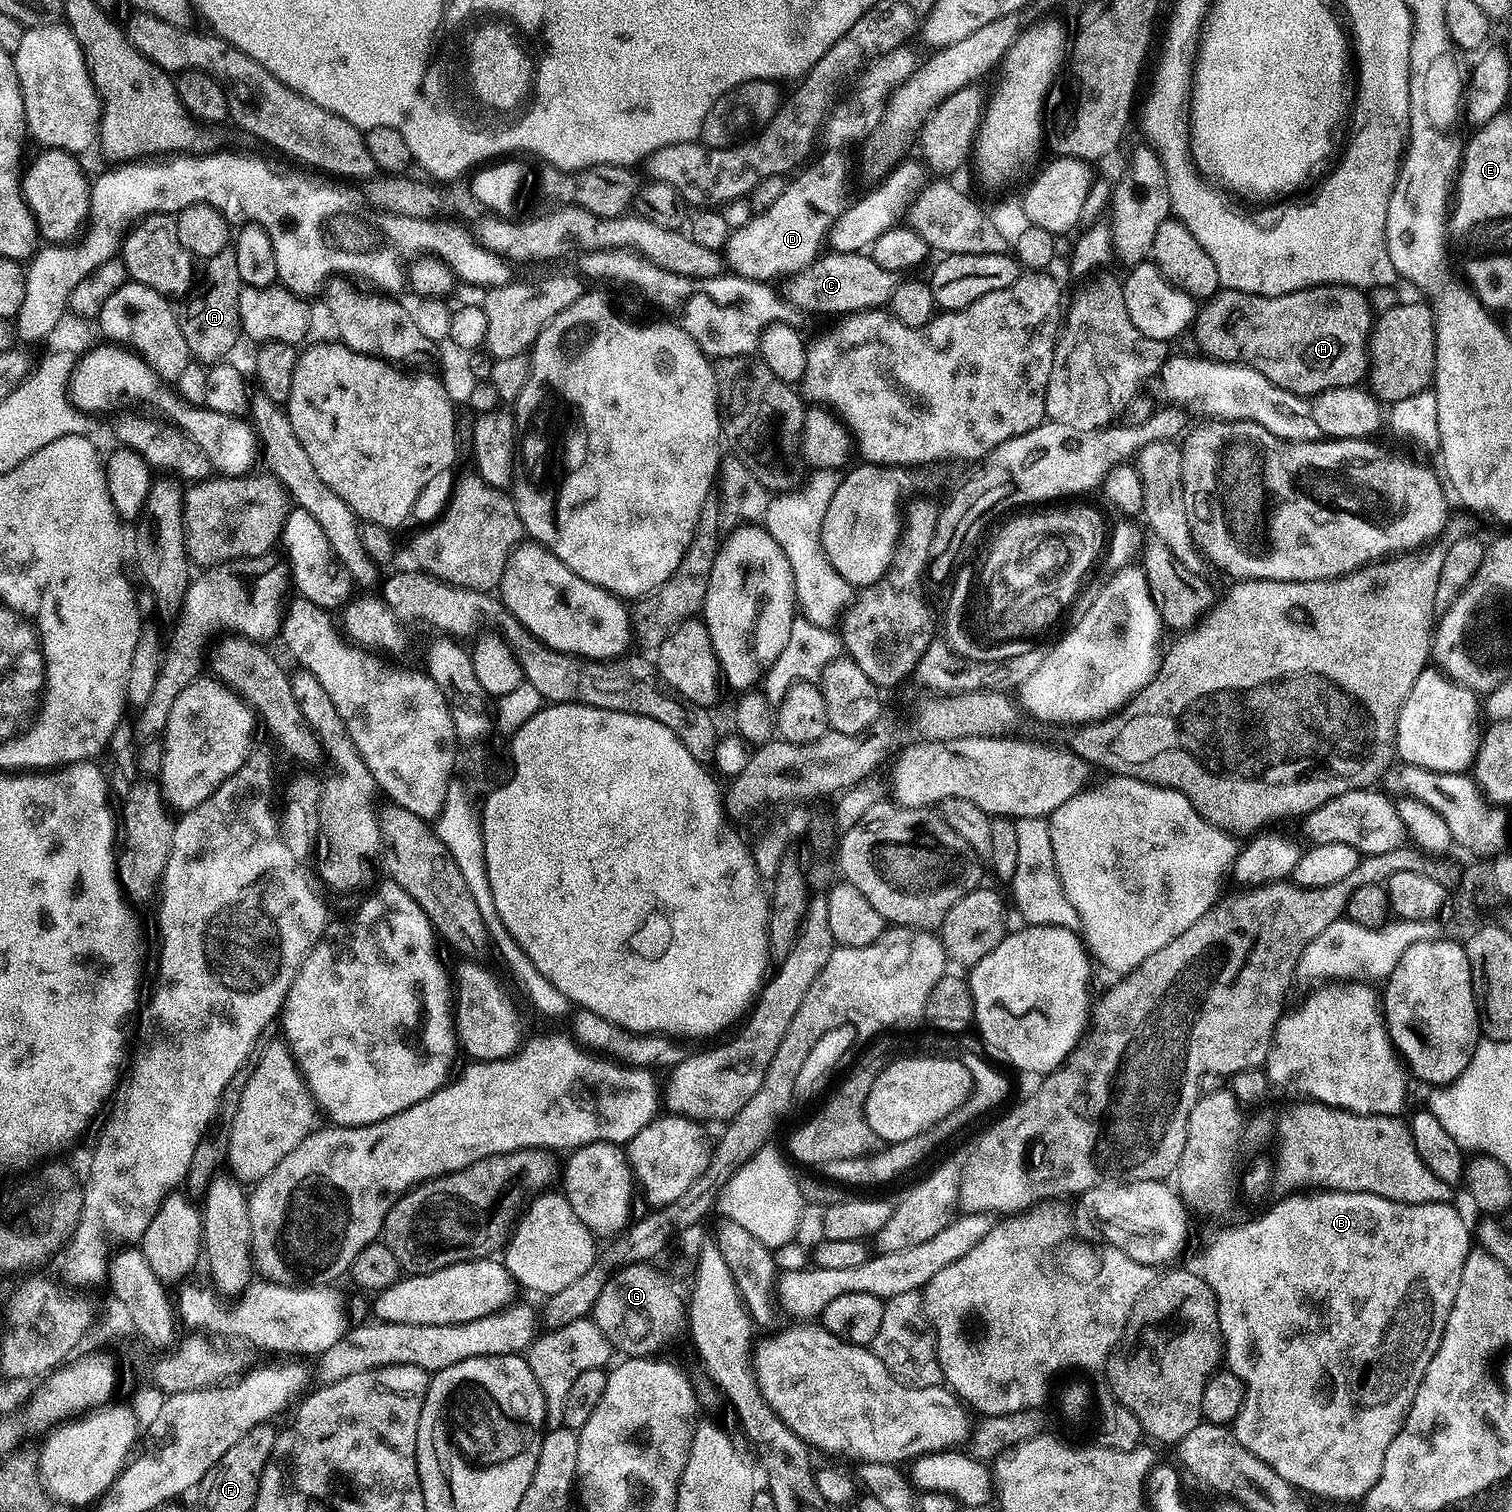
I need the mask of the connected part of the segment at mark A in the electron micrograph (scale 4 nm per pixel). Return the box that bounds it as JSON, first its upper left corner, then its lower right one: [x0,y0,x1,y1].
[180,247,242,366]

